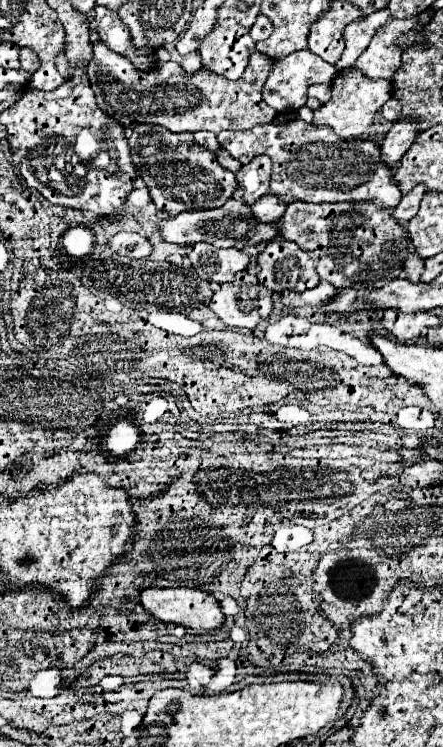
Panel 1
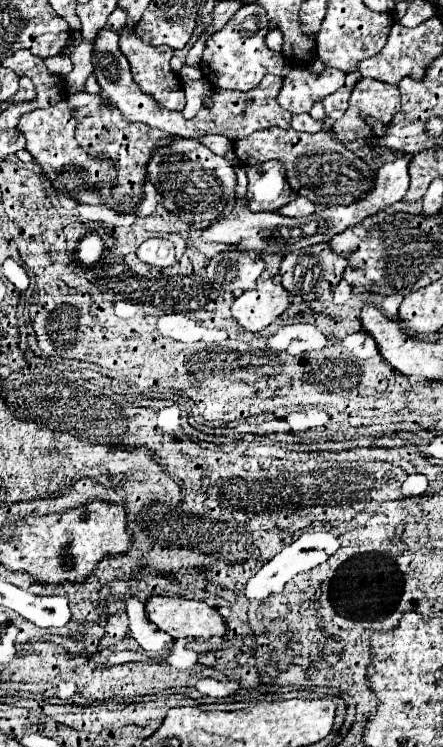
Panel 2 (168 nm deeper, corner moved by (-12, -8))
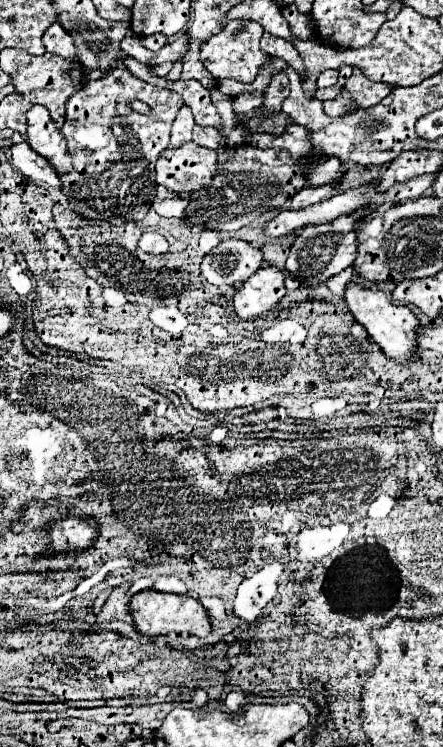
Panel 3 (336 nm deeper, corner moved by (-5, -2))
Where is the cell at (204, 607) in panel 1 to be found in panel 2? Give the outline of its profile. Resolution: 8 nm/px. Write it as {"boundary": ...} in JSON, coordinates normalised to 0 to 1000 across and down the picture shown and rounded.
{"boundary":[[[348,798],[330,806],[330,822],[357,843],[370,843],[388,854],[479,854],[479,851],[510,851],[510,833],[497,819],[470,811],[456,803],[420,803],[406,798]]]}

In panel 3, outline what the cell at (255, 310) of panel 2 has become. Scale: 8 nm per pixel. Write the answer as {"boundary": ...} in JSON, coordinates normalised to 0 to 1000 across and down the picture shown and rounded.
{"boundary":[[[607,356],[607,359],[585,359],[580,367],[571,367],[549,386],[530,394],[530,418],[540,423],[589,423],[594,407],[603,407],[603,399],[625,399],[634,396],[630,388],[639,383],[639,396],[643,391],[643,380],[639,380],[643,369],[630,359]]]}

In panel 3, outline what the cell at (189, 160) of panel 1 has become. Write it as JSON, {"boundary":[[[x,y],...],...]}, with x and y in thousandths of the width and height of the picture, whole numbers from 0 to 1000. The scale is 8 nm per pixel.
{"boundary":[[[422,190],[404,198],[381,198],[354,214],[354,246],[400,257],[413,268],[431,265],[436,254],[454,252],[454,244],[481,238],[490,228],[490,203]]]}

